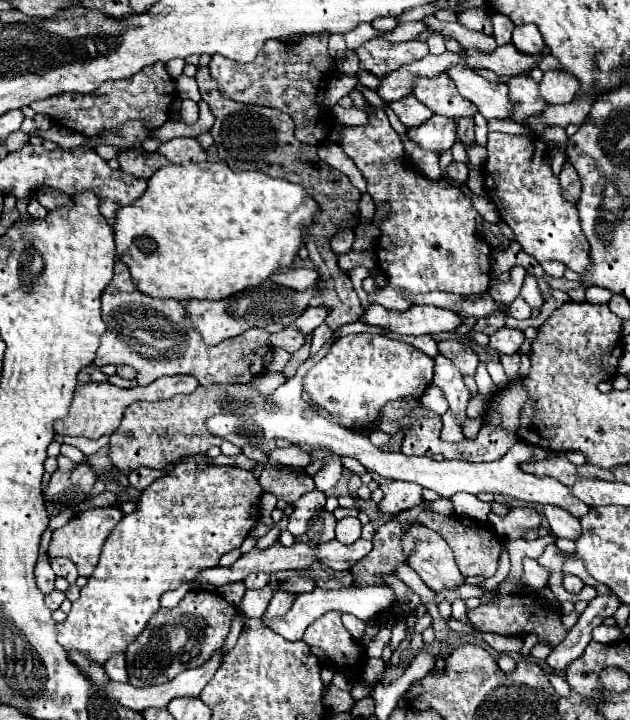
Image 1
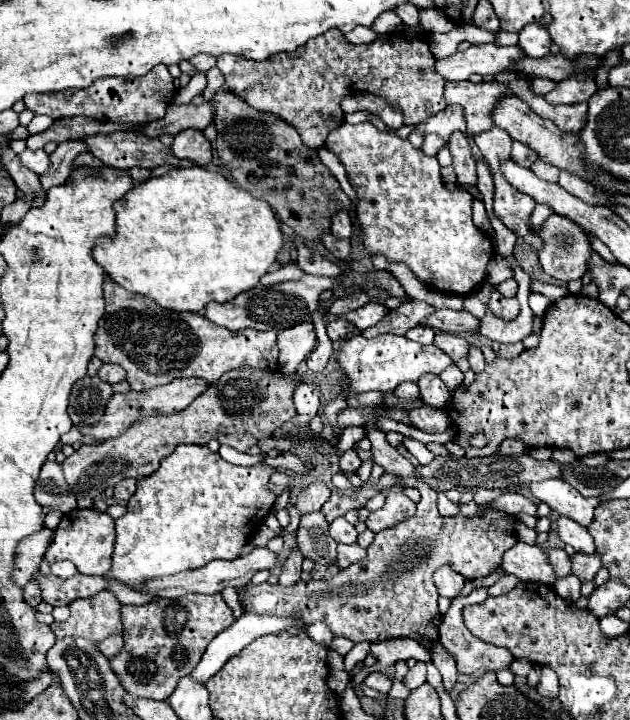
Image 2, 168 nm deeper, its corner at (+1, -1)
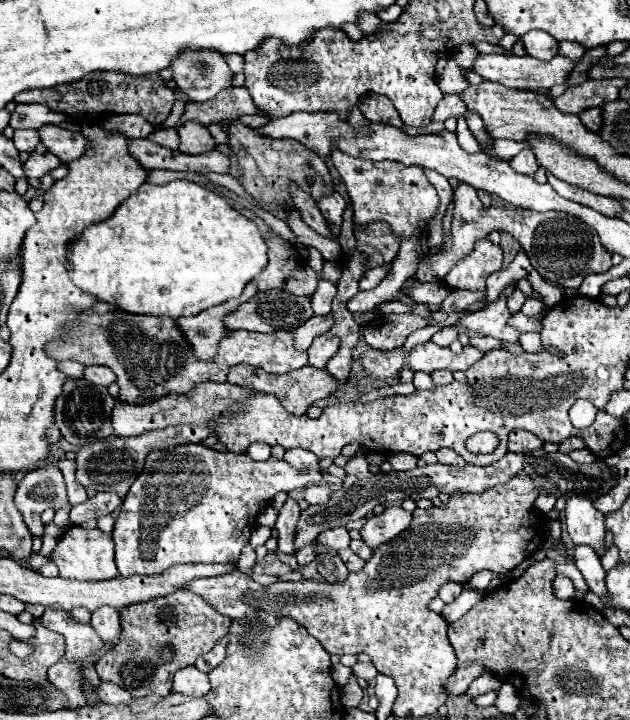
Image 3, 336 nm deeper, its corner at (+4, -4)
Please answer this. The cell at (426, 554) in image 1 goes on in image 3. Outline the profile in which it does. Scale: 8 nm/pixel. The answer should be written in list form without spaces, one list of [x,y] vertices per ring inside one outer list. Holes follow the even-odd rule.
[[[446,582],[442,584],[442,588],[438,590],[438,596],[444,600],[444,602],[454,602],[462,592],[462,586],[458,582]]]

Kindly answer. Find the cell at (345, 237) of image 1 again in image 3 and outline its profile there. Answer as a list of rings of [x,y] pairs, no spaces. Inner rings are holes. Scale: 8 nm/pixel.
[[[338,192],[332,194],[332,196],[324,196],[318,202],[318,208],[320,208],[320,212],[322,212],[322,216],[326,218],[328,224],[334,224],[334,226],[342,224],[342,214],[346,210],[346,202]]]

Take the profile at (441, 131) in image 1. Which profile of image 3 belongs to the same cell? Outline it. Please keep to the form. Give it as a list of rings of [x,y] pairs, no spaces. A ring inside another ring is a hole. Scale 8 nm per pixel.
[[[446,94],[444,100],[436,106],[432,120],[434,122],[446,122],[450,116],[460,118],[466,114],[466,104],[460,100],[460,94]]]

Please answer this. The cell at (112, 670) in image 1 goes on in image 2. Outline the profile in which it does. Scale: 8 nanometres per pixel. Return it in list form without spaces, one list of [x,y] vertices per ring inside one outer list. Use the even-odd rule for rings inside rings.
[[[109,635],[107,639],[103,639],[99,643],[99,649],[101,649],[101,653],[105,653],[107,659],[111,659],[121,649],[121,645],[123,645],[123,637],[121,635]]]

